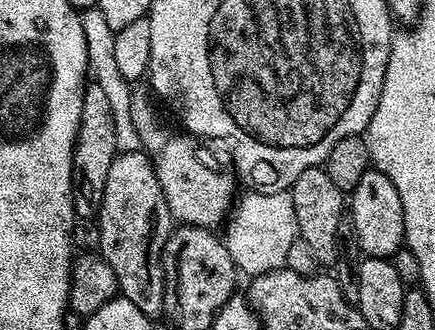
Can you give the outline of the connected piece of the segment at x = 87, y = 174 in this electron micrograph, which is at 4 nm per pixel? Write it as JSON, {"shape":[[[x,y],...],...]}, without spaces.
{"shape":[[[97,81],[91,82],[82,92],[82,108],[80,109],[80,125],[74,142],[72,157],[72,205],[75,216],[79,220],[97,220],[100,201],[104,201],[104,181],[108,177],[108,169],[112,166],[114,156],[119,154],[116,145],[116,121],[112,121],[112,109],[104,89],[100,89]]]}

